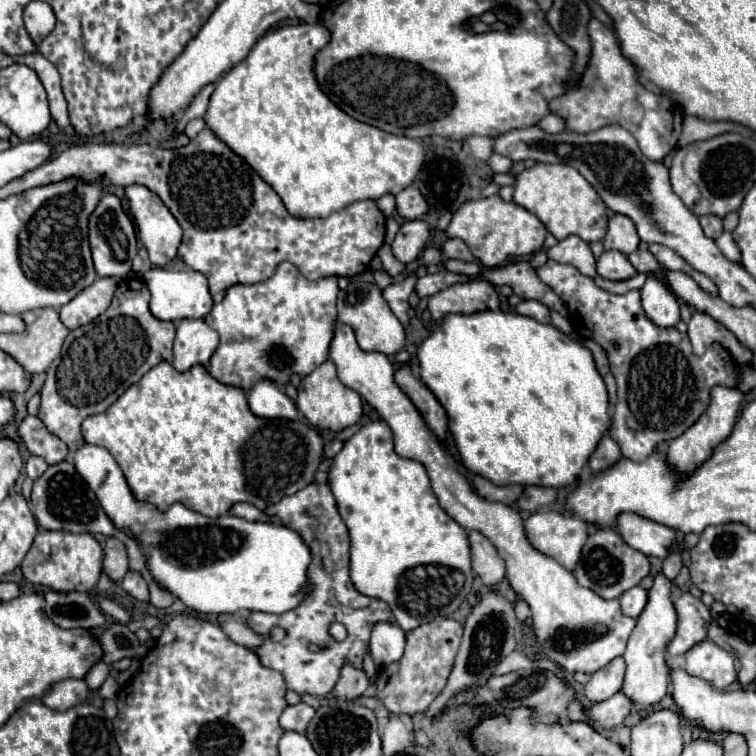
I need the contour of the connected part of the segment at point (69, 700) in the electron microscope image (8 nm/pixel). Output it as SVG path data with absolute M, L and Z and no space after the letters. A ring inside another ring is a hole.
M65 679L51 687L51 691L43 697L43 703L51 709L65 711L67 707L75 707L89 697L89 687L83 679Z

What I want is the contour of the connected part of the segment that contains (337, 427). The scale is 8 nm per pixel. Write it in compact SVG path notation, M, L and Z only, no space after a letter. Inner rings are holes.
M325 361L319 365L313 373L301 379L301 385L297 389L297 409L307 417L307 421L317 429L329 429L329 431L343 431L349 425L359 423L363 413L363 401L357 391L345 387L339 377L335 363Z

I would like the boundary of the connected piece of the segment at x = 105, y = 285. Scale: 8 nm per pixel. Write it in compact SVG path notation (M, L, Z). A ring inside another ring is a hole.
M99 277L91 287L83 289L75 299L61 307L59 311L61 323L67 329L77 329L97 319L103 311L107 311L117 289L117 283L119 279L115 277Z

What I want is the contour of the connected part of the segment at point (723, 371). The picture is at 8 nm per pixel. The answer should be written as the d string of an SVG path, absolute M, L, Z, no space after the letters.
M547 261L543 267L537 269L537 275L543 283L547 283L565 303L567 311L569 311L569 321L573 325L573 329L587 339L597 341L609 355L609 365L611 365L611 373L615 375L617 381L617 403L615 403L615 413L613 413L613 421L611 421L611 437L619 443L621 453L627 459L637 459L643 461L647 457L629 457L629 429L631 439L637 441L637 437L641 437L641 451L637 453L651 453L659 443L663 441L673 441L675 437L683 435L683 431L687 431L697 419L699 415L703 415L703 411L709 407L709 399L711 399L711 389L715 385L725 385L725 387L737 387L739 377L735 373L737 363L731 357L729 349L725 349L721 343L711 343L707 347L707 351L699 357L691 351L691 343L689 337L685 333L679 333L675 327L659 327L655 323L651 323L651 319L647 319L643 307L641 307L641 293L639 291L629 291L625 295L615 295L609 291L603 291L601 287L595 285L595 281L587 275L581 275L575 267L571 267L569 263L555 263L555 261Z

